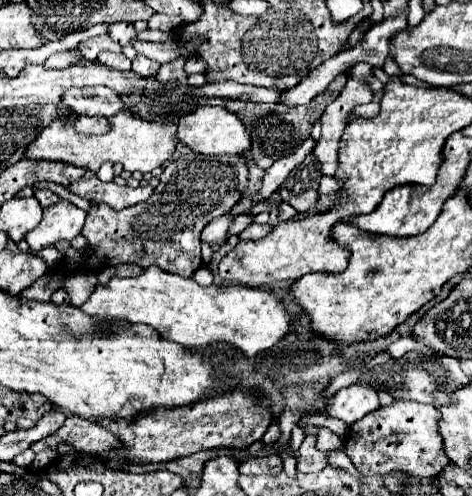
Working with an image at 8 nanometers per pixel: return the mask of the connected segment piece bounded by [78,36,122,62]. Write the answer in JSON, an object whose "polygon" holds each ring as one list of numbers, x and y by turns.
{"polygon":[[96,36,96,38,88,38,88,40,80,42,78,50,84,54,84,58,88,62,96,62,96,58,98,58,100,52,104,52,104,50,122,52,122,46,118,46,116,42,112,42,108,36]]}

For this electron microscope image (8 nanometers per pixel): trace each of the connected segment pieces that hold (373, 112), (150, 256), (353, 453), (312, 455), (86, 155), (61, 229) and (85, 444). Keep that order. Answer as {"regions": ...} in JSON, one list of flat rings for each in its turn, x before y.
{"regions":[[[370,102,370,104,364,104,364,106,356,106,352,110,352,114,348,116,346,122,352,122,356,118,374,118,374,116,378,116,378,112,380,112,380,104,378,102]],[[182,154,180,158,172,160,162,176,160,176,160,184,154,188,154,194,132,208,126,210,112,210,106,204,98,204,98,202,90,202,90,210,88,210,88,218,86,218,86,226,82,230,82,236,86,238,86,250,74,250,68,248,66,252,62,252,62,262,56,264,54,268,50,268,50,272,66,276,66,274,74,274,74,272,86,272,86,274,98,274,100,270,108,268,108,266,118,266,118,264,138,264,140,268,148,268,148,266,158,266,166,272,172,274,180,274,186,278,192,278,194,272,202,266,200,260,200,234,206,228,208,222,212,222,214,218,228,214,236,202,242,196,242,188,248,182,248,168,246,168,246,158,234,158,234,156,202,156,202,154]],[[396,400,392,406,382,406,350,426,346,434,346,454,350,454,354,466,364,476,404,472,416,478,438,476,450,458,444,452,444,442,438,432,440,410,428,404,418,404,410,400]],[[310,436,310,438,306,438,304,442,302,442,302,446,300,446,300,450,298,450,298,464,296,464,296,468,298,468,298,472,302,472,302,474,308,474,308,472,320,472,322,468,326,468,328,464,326,464,326,452,320,452,320,450,316,450,316,438,314,436]],[[130,112,116,114,110,118,112,130,104,136,84,136,74,130,70,122,52,122,48,128,40,132,36,142,26,150,26,158,34,160,58,160,68,162,74,166,88,166,88,170,96,172,102,162,120,162,124,170,134,172,140,170,142,174,152,172,154,168,162,166,174,152,178,140,178,126,176,122,146,122,134,118]],[[60,200,48,208,44,208,42,222,26,234,26,242,32,250,42,250,46,246,52,246,56,240,66,238,72,240,80,234,84,226,86,212,74,206,68,200]],[[68,416,64,426,52,434,50,438,44,438,42,442,34,442,30,450,42,452,42,450,56,450,58,442,66,442,74,446,76,450,82,452,112,452,112,450,122,450,120,448,120,438,116,438,110,430,102,426,94,426,94,422,86,422,76,416]]]}

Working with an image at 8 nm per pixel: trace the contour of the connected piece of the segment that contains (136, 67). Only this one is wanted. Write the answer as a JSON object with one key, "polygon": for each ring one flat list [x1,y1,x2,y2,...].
{"polygon":[[138,54,132,60,132,70,136,74,142,74,142,76,156,76,156,72,160,70,160,64,154,62,154,60,150,60,150,58,146,58,146,56,142,56,142,54]]}

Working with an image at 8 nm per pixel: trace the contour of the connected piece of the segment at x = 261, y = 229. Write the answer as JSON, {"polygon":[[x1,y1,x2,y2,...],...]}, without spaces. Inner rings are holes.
{"polygon":[[252,222,246,230,242,230,240,234,238,234,238,238,240,240,258,240,258,238,262,238,262,236,266,236,268,232,270,232,270,224,256,224,256,222]]}

